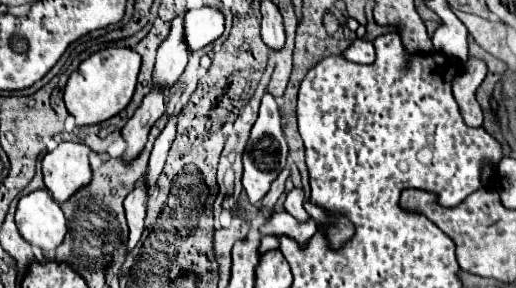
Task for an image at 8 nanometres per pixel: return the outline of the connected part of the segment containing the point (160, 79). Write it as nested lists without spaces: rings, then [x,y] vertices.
[[[178,16],[172,22],[170,36],[158,48],[154,66],[154,86],[158,88],[162,86],[162,90],[168,92],[182,76],[186,64],[188,64],[188,50],[186,44],[182,42],[182,16]]]

